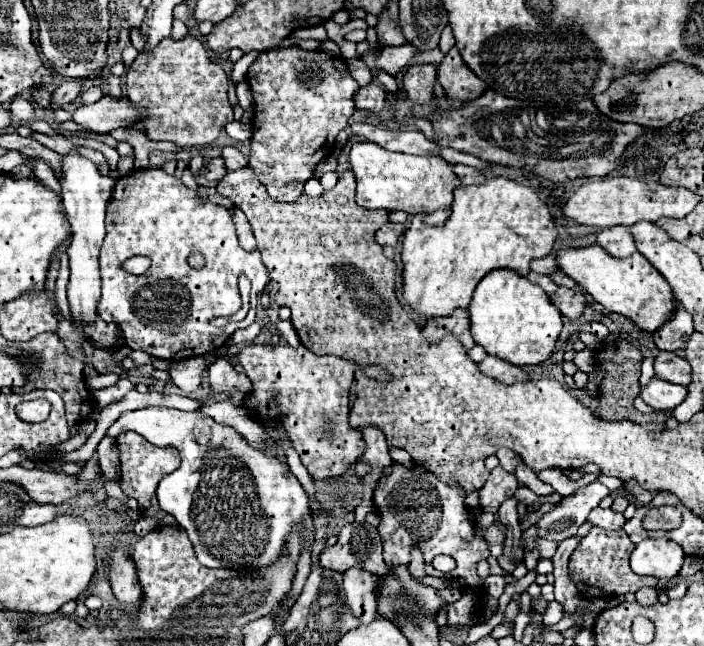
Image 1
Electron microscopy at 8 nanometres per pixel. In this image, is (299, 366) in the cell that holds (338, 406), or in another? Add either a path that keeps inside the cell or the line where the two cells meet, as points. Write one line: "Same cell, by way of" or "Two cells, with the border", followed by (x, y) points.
Same cell, by way of (314, 393)

